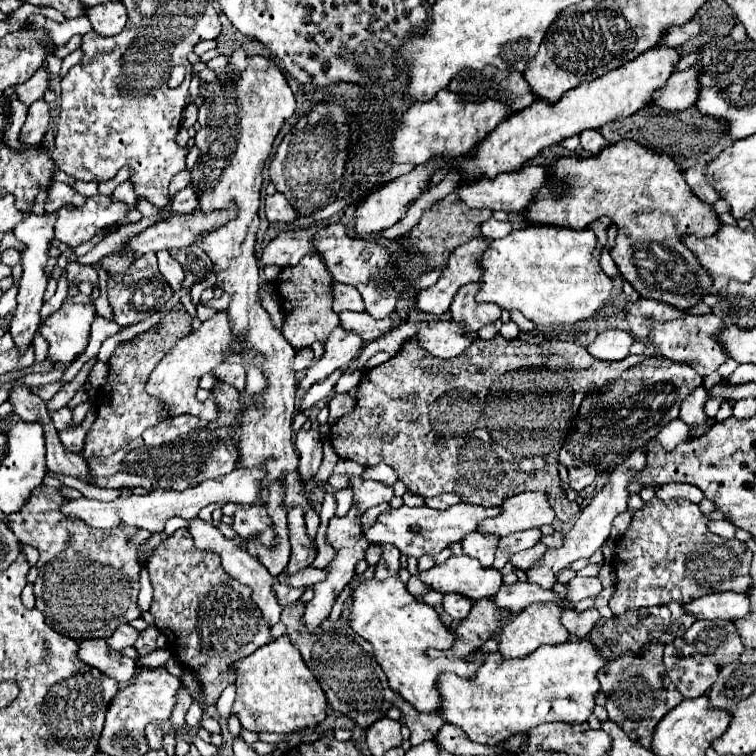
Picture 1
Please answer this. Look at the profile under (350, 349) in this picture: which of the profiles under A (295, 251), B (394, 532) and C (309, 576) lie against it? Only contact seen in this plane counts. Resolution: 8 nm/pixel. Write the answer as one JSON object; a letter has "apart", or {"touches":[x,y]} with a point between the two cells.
{"A":"apart","B":"apart","C":"apart"}

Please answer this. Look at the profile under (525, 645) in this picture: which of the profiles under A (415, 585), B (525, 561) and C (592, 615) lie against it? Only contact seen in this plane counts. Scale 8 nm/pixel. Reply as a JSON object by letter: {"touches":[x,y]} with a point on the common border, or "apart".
{"A":"apart","B":"apart","C":{"touches":[564,625]}}

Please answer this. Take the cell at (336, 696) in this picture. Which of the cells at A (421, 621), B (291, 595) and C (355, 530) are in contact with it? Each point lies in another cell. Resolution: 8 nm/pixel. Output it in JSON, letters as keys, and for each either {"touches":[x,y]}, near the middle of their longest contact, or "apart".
{"A":{"touches":[381,666]},"B":{"touches":[290,603]},"C":{"touches":[305,625]}}

